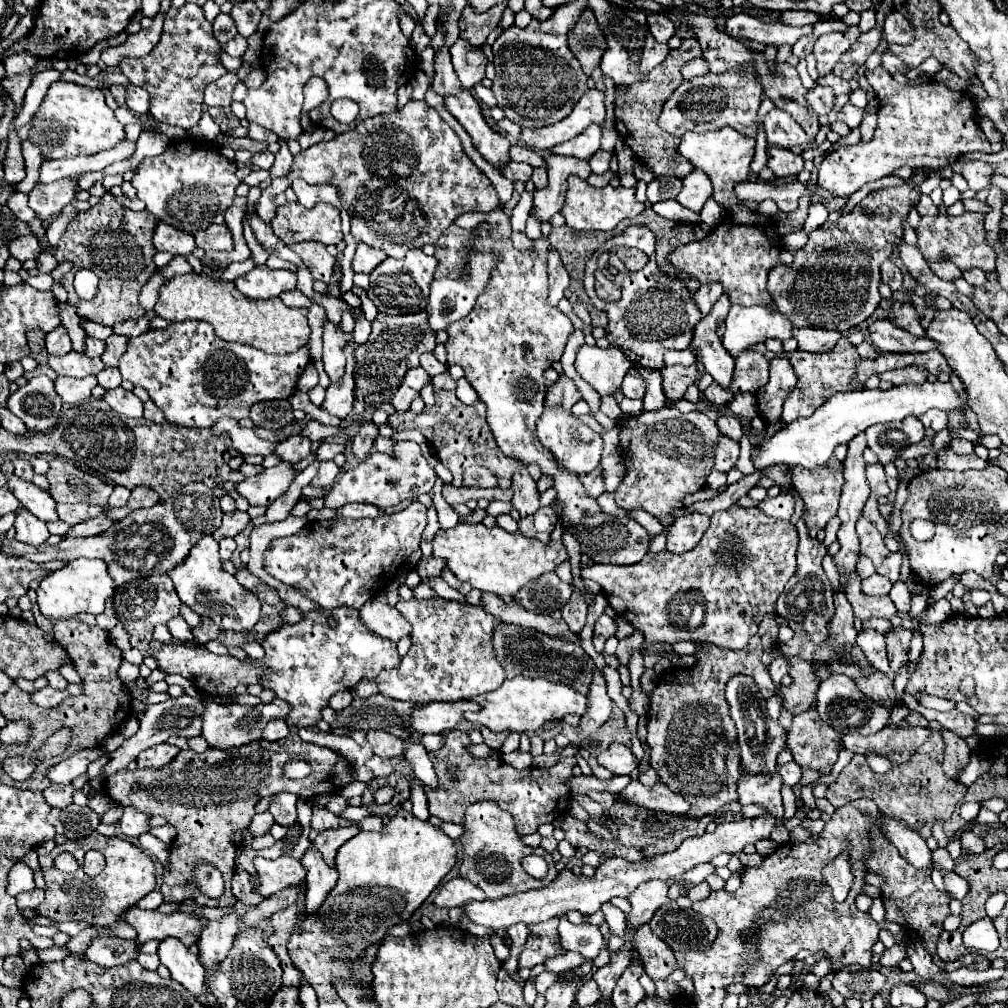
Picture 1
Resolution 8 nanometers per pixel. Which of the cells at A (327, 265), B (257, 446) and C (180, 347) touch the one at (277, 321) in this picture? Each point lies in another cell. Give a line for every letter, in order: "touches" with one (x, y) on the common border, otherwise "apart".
A: apart
B: apart
C: touches (237, 342)

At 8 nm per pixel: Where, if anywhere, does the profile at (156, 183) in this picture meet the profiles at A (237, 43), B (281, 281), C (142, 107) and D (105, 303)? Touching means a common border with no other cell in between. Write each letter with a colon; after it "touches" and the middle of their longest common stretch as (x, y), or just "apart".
A: apart
B: apart
C: apart
D: touches (152, 214)

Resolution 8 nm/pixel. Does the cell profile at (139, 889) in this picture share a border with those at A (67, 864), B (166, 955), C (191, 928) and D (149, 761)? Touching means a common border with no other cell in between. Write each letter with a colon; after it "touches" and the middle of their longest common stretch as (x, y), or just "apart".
A: touches (58, 866)
B: apart
C: touches (125, 911)
D: apart

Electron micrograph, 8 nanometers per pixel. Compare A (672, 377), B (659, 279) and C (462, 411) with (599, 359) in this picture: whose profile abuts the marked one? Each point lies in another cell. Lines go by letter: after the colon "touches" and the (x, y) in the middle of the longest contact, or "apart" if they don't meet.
A: apart
B: touches (623, 353)
C: apart

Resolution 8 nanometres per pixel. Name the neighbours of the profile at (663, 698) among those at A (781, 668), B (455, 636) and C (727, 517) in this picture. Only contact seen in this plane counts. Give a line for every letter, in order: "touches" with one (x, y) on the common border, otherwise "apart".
A: touches (771, 678)
B: apart
C: touches (720, 647)

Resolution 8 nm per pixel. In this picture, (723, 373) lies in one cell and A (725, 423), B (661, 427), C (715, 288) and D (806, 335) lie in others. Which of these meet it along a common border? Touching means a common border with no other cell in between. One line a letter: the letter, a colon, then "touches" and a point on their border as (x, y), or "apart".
A: apart
B: apart
C: touches (713, 304)
D: apart

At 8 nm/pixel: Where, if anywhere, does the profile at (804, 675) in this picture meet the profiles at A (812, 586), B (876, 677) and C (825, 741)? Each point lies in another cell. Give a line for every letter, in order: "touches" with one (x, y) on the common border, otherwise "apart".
A: touches (799, 657)
B: apart
C: touches (803, 710)

